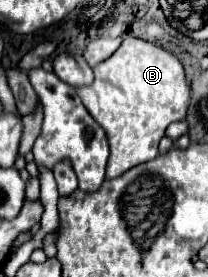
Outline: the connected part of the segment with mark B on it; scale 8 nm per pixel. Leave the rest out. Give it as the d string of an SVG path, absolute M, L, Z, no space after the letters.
M128 36L108 60L96 64L94 82L76 88L76 92L86 110L106 132L110 146L106 180L124 174L140 162L154 160L166 128L186 118L190 102L190 88L180 60L164 48L134 36Z

